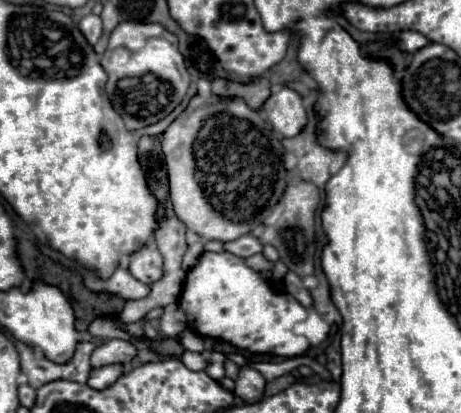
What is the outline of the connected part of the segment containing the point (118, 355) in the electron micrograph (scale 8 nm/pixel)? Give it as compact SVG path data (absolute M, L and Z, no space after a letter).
M109 340L101 346L97 346L91 354L91 366L97 370L97 368L103 368L103 366L109 366L109 364L125 364L129 362L131 358L135 356L135 346L131 342L125 342L125 340Z

